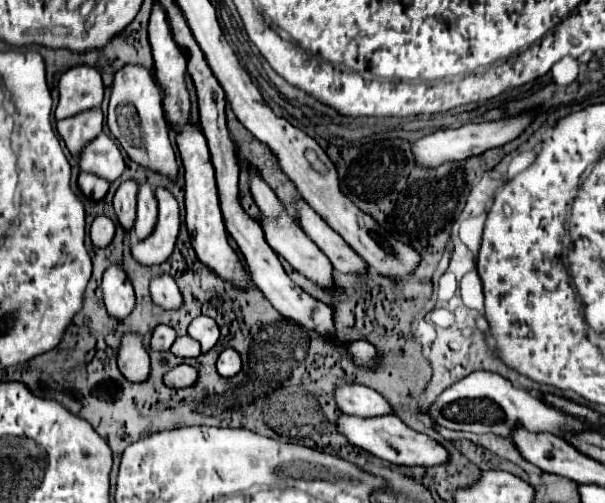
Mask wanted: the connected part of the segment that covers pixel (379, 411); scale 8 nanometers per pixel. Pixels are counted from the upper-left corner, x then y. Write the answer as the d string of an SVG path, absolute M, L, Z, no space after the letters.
M338 385L336 403L346 415L382 417L392 415L392 405L374 389L364 385Z

